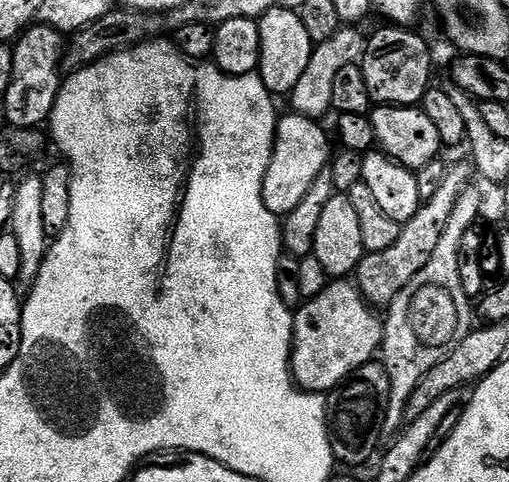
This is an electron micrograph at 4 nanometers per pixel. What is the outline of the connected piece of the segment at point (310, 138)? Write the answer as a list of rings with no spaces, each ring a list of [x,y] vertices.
[[[288,111],[285,117],[283,114],[277,120],[276,142],[262,187],[262,199],[275,217],[283,219],[290,211],[294,211],[294,207],[306,199],[306,191],[314,187],[314,179],[318,179],[318,175],[325,172],[329,164],[328,137],[320,124],[317,118],[304,117],[295,111]]]

